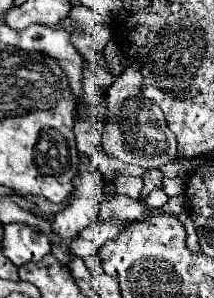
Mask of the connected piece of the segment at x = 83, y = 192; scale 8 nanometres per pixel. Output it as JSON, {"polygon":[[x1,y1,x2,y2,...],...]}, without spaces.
{"polygon":[[80,155,80,165,82,165,82,171,76,177,76,189,72,193,74,199,52,221,52,233,58,239,50,241,50,245,52,245,50,255,54,255,64,267,68,267,70,257,72,257,68,243,74,237,78,237,78,233,82,229,92,225,94,209,100,205,100,201,104,197,102,175,94,169,88,155]]}

